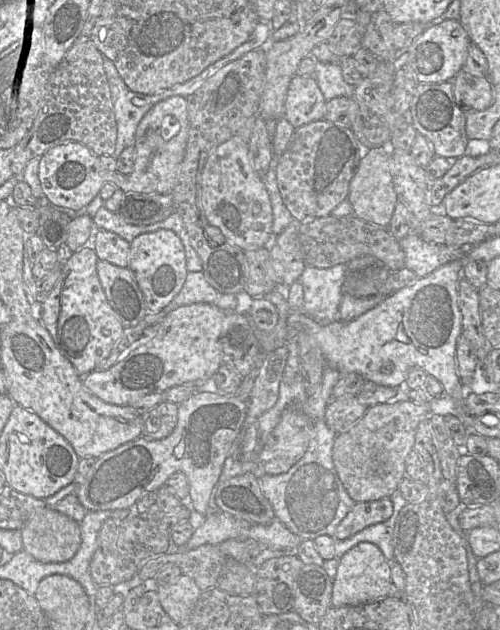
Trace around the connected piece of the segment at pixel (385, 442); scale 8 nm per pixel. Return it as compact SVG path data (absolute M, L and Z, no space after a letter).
M398 400L368 407L349 429L337 434L332 458L338 476L349 496L356 502L390 497L405 475L406 458L414 447L419 423L429 419L430 403L416 404Z

